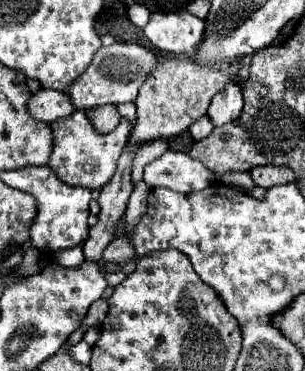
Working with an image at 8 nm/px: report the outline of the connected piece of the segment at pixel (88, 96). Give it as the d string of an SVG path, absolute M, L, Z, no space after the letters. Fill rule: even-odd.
M114 43L110 47L100 47L96 59L92 59L88 65L88 71L84 71L84 75L80 75L80 79L76 79L76 83L66 93L70 95L76 109L90 109L106 103L128 103L136 99L138 89L146 81L148 73L156 67L156 63L156 53L138 43Z

